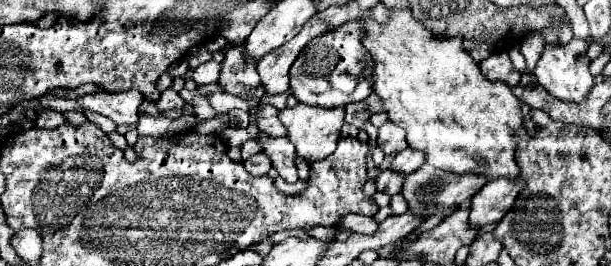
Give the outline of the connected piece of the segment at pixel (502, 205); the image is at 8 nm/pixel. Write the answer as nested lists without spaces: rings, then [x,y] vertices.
[[[505,178],[495,180],[495,182],[487,182],[471,198],[469,224],[473,228],[497,224],[511,210],[511,206],[513,206],[521,188],[523,188],[521,182],[509,182]]]

